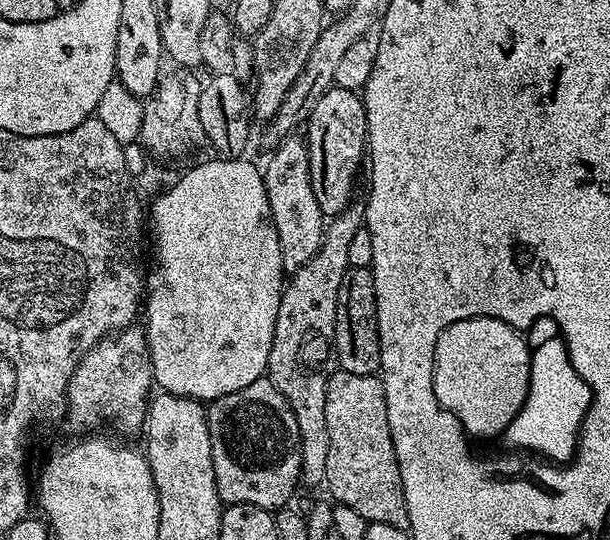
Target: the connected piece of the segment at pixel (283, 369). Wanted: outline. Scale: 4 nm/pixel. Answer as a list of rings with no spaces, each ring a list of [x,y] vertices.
[[[361,200],[350,202],[343,213],[328,219],[319,252],[311,256],[307,264],[292,271],[287,285],[281,291],[267,377],[275,384],[275,388],[279,388],[291,412],[295,412],[295,424],[299,426],[301,437],[301,482],[304,485],[320,487],[325,480],[329,447],[327,384],[335,372],[333,341],[339,284],[343,284],[343,276],[350,268],[347,252],[351,239],[364,225],[365,202]]]

